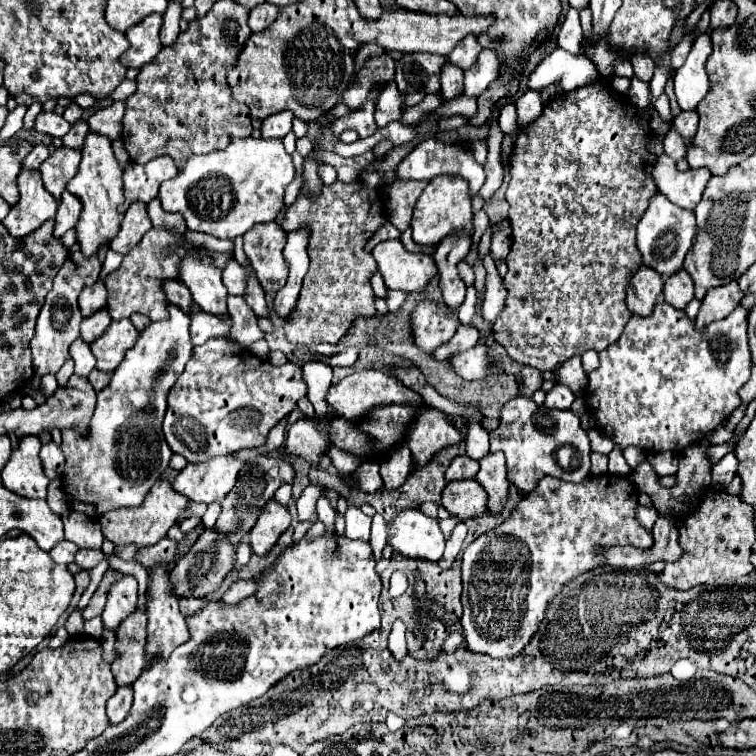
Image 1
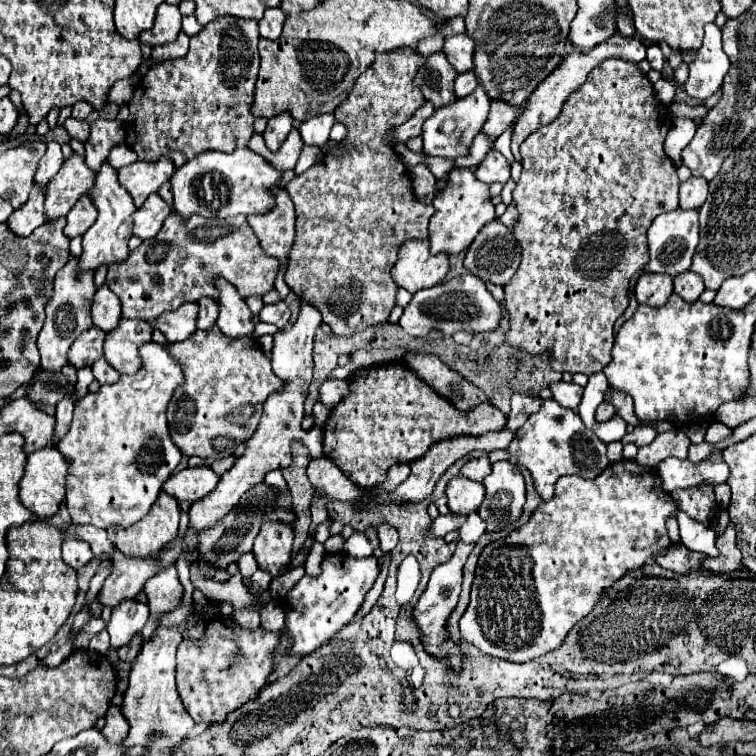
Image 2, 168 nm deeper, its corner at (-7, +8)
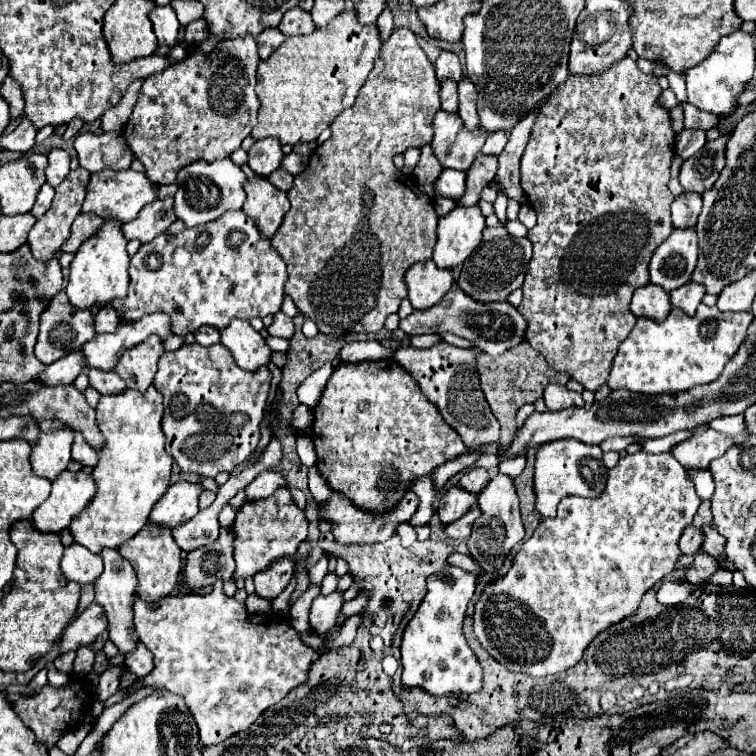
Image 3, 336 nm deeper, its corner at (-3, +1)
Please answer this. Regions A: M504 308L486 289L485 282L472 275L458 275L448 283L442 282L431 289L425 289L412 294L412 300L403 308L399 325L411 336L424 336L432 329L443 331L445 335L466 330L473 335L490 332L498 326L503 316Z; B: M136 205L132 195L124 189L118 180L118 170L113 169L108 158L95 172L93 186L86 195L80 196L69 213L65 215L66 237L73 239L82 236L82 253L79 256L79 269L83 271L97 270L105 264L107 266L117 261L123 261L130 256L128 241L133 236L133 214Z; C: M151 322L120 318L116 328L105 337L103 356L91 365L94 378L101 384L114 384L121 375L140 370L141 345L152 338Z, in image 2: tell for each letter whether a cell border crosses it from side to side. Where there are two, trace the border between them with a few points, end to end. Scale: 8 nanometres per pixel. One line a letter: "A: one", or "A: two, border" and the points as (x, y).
A: one
B: two, border (85, 195), (91, 200), (97, 210), (97, 216), (81, 235)
C: two, border (103, 355), (112, 365), (121, 374)

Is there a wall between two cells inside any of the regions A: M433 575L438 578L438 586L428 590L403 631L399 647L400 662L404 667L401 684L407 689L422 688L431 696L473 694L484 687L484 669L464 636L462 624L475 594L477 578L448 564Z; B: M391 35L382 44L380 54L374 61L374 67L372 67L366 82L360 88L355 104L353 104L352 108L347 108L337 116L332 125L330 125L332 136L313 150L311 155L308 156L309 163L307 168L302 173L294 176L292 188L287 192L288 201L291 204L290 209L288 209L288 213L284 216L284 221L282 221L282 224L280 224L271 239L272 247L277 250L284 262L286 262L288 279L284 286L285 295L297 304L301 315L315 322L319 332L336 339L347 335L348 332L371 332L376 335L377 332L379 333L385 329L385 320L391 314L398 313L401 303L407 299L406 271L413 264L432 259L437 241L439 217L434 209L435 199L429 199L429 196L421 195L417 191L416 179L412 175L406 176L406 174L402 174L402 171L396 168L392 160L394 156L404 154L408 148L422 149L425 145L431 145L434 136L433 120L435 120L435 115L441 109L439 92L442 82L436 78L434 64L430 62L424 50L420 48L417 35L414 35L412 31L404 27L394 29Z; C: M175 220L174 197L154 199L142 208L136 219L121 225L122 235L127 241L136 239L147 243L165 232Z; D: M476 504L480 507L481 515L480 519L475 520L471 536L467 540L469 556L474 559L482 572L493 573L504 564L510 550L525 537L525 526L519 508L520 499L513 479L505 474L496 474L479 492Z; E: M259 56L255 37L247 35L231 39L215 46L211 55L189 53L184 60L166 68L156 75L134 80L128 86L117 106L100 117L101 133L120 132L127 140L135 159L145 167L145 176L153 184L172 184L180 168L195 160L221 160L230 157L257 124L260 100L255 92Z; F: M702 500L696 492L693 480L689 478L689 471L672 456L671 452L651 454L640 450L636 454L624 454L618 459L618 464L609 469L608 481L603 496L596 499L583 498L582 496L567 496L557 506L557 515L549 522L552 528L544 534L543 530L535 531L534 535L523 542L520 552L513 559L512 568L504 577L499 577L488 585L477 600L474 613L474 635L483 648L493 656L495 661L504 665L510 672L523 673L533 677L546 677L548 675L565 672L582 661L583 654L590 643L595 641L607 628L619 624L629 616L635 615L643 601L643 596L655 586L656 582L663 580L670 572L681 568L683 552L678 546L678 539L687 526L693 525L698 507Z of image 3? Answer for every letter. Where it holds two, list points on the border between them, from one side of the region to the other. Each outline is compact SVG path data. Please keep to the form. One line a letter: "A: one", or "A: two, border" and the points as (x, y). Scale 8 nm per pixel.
A: one
B: one
C: one
D: one
E: two, border (143, 79), (132, 111), (122, 130), (123, 132)
F: one

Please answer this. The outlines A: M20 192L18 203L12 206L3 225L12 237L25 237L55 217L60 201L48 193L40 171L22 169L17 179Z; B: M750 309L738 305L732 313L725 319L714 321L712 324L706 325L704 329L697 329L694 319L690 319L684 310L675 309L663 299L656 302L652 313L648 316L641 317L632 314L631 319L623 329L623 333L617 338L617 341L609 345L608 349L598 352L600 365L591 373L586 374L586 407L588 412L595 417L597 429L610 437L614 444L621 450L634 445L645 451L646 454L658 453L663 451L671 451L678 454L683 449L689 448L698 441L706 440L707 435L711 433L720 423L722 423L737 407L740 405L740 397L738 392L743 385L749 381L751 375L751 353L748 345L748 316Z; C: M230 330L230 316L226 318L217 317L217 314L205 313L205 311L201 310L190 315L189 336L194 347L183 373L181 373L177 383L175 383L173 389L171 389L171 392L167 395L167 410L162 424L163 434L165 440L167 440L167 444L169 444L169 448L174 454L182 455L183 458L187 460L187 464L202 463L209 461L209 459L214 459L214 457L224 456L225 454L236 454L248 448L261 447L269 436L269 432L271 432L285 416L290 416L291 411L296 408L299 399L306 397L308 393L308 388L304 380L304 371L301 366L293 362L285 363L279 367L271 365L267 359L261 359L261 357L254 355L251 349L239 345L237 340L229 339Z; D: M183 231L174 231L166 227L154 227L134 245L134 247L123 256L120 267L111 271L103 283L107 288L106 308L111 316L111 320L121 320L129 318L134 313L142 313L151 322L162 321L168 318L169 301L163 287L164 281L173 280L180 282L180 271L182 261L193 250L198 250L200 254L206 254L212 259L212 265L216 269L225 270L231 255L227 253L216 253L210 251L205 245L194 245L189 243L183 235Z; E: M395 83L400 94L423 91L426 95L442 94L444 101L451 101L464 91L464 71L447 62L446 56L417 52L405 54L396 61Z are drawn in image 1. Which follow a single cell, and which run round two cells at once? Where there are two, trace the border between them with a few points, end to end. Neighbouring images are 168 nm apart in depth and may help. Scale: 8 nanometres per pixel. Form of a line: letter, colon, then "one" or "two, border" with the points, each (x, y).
A: one
B: one
C: two, border (228, 338), (216, 336), (194, 346)
D: one
E: two, border (446, 61), (439, 75), (441, 92)

